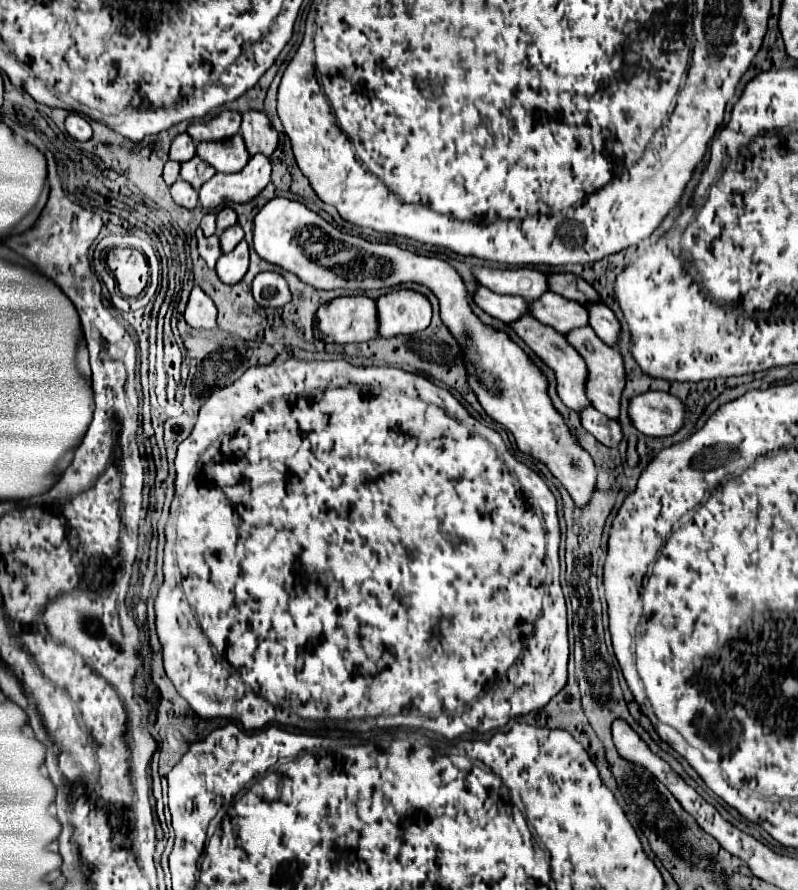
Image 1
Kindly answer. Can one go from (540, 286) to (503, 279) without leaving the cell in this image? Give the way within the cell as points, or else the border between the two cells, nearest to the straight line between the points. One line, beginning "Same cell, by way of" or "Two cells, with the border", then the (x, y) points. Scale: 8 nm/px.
Same cell, by way of (532, 276)

